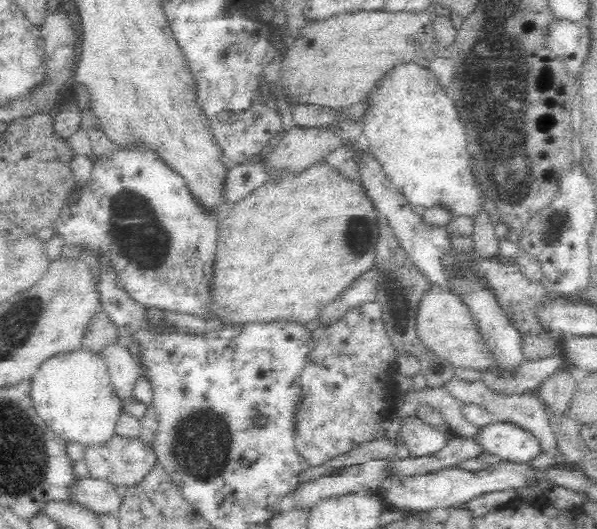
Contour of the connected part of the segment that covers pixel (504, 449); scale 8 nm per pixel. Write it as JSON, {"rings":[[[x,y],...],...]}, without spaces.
{"rings":[[[497,421],[480,428],[476,440],[487,453],[497,456],[500,461],[529,463],[547,453],[533,432],[509,422]]]}

